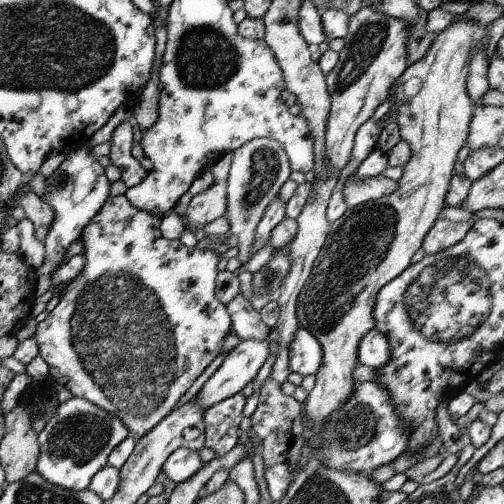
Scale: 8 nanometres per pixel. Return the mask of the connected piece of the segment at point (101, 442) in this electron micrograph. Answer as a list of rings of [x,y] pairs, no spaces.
[[[73,397],[56,408],[56,414],[46,421],[44,430],[39,433],[40,460],[36,473],[66,490],[85,490],[92,478],[108,465],[112,450],[128,437],[128,428],[118,416],[112,416],[84,399]]]

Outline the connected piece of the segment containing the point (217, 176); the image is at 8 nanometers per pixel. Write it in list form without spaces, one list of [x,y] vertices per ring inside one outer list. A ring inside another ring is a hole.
[[[226,152],[211,168],[214,184],[210,184],[204,192],[196,194],[190,201],[184,217],[197,226],[205,226],[209,222],[226,215],[227,186],[233,152]]]

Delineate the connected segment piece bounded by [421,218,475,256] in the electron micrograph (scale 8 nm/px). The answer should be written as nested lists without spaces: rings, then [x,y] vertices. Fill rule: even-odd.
[[[472,218],[468,222],[454,223],[450,220],[437,220],[436,224],[430,228],[426,234],[421,250],[425,256],[432,256],[438,252],[444,252],[452,246],[456,246],[464,236],[470,231],[475,223]]]

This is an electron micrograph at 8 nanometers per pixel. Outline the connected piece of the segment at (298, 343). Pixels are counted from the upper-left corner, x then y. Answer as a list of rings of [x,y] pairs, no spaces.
[[[300,327],[290,346],[290,371],[303,377],[318,372],[322,364],[320,342],[308,330]]]

